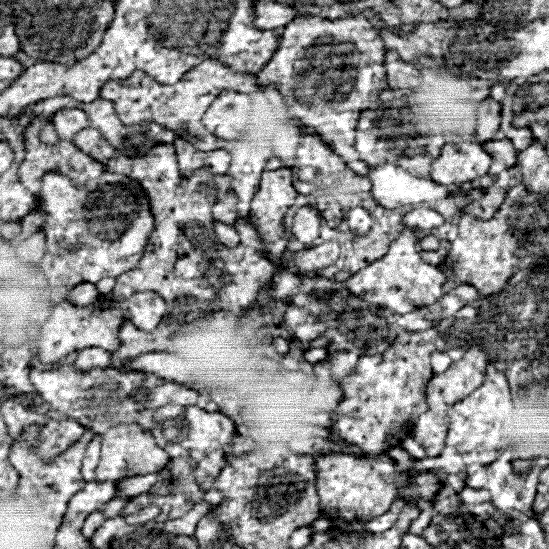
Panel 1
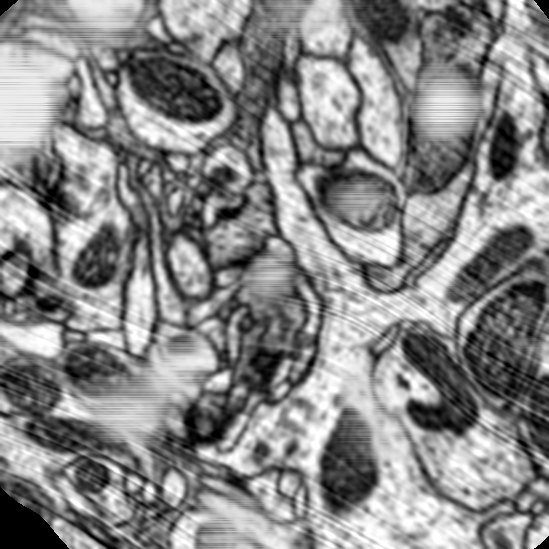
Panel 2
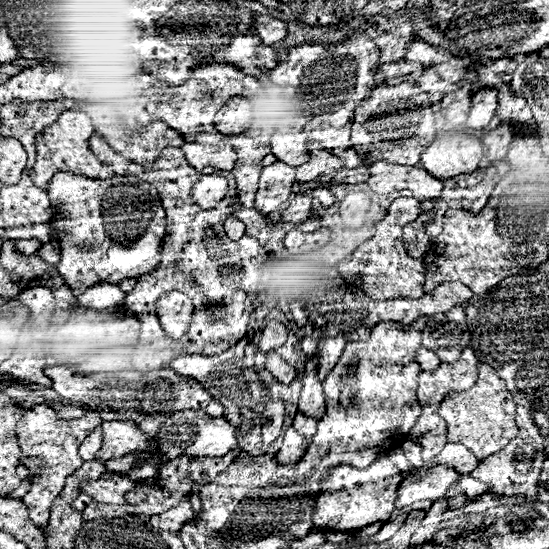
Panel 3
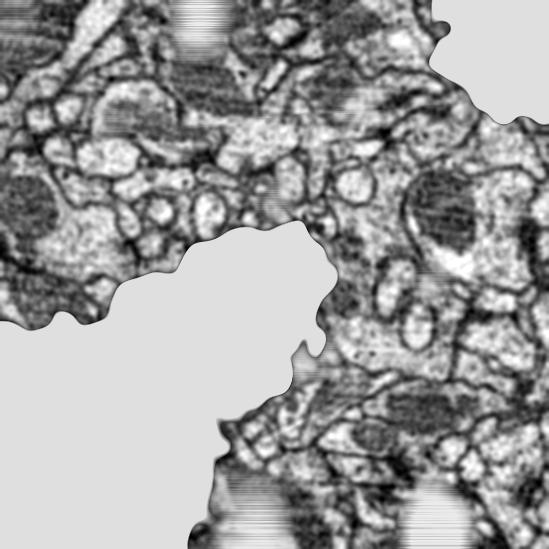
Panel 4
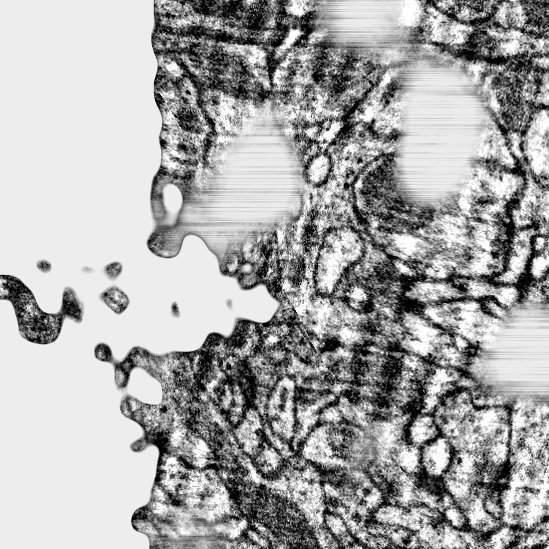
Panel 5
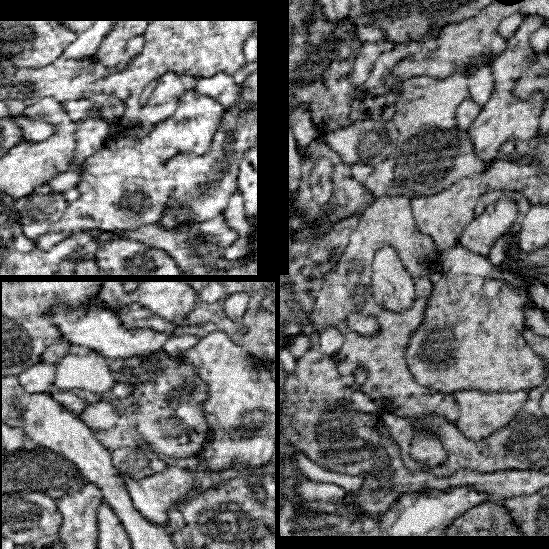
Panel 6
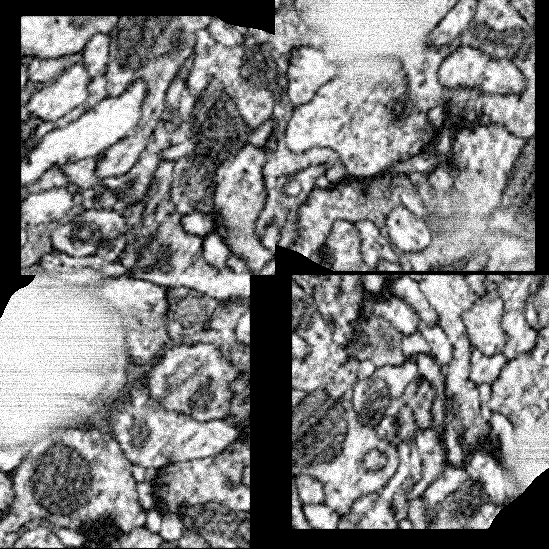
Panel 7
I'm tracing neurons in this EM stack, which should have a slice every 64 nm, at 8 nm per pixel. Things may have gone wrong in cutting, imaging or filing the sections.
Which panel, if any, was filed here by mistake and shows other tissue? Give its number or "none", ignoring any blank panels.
2

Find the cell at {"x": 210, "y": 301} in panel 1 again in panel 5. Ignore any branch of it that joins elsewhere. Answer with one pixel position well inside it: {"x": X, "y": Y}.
{"x": 298, "y": 246}

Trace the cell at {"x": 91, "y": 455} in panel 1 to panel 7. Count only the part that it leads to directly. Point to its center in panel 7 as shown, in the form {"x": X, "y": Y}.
{"x": 321, "y": 517}

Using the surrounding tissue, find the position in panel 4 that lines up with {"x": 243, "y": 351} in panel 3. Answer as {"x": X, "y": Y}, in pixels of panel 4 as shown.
{"x": 336, "y": 369}

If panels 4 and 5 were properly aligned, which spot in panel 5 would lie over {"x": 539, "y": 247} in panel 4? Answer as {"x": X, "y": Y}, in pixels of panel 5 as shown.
{"x": 513, "y": 243}

